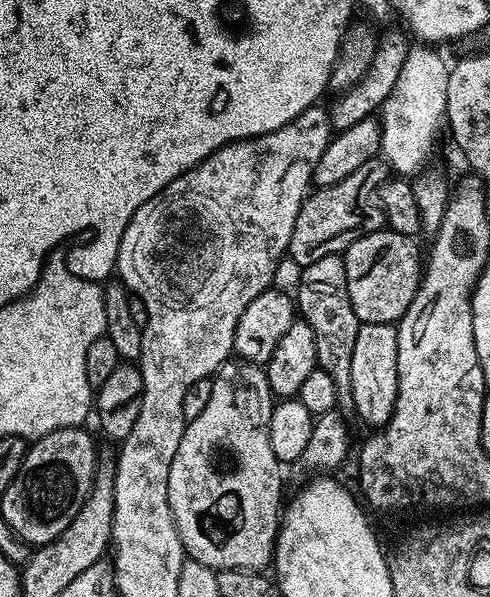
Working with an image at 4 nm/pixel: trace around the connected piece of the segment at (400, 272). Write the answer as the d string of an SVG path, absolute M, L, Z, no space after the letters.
M382 228L366 232L343 253L347 289L355 316L363 324L397 323L416 297L423 277L424 260L413 236Z

